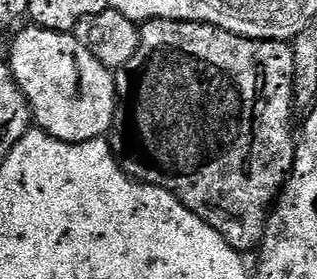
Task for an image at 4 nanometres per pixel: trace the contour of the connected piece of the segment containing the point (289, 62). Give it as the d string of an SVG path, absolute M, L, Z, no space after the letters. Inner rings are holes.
M150 20L141 28L141 41L139 50L127 65L128 71L133 71L133 92L141 96L142 104L141 129L137 132L137 160L141 165L138 166L136 175L146 184L169 189L195 214L203 217L230 246L242 254L248 254L256 244L258 247L264 241L269 217L278 196L289 182L289 175L293 173L293 163L297 157L295 128L293 132L293 112L295 113L293 79L296 70L292 43L283 40L252 40L216 28L213 24L186 20Z

